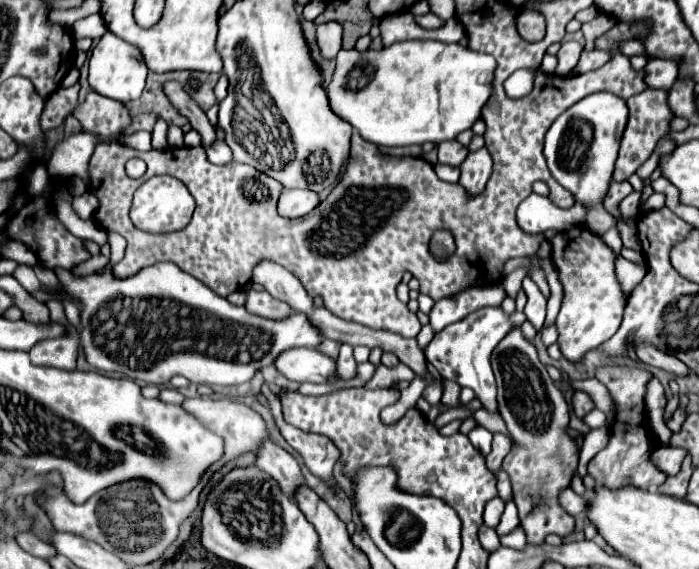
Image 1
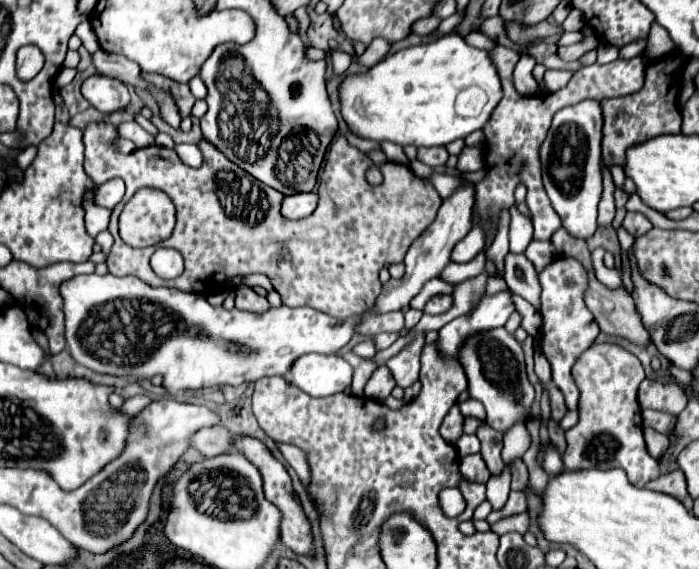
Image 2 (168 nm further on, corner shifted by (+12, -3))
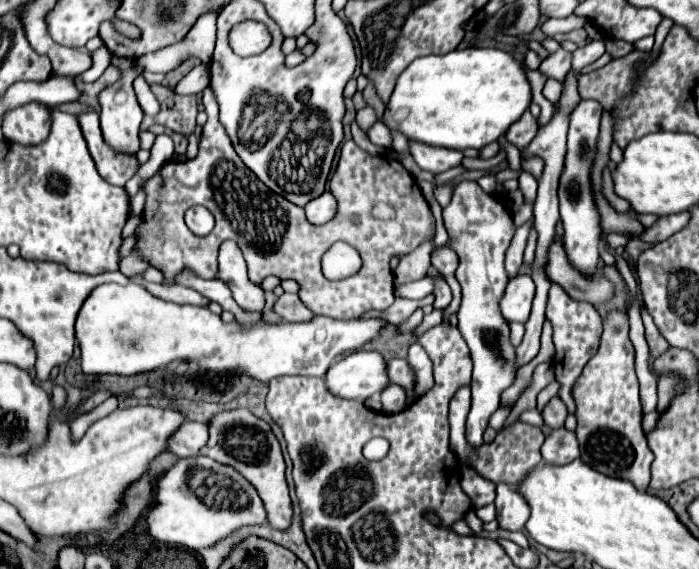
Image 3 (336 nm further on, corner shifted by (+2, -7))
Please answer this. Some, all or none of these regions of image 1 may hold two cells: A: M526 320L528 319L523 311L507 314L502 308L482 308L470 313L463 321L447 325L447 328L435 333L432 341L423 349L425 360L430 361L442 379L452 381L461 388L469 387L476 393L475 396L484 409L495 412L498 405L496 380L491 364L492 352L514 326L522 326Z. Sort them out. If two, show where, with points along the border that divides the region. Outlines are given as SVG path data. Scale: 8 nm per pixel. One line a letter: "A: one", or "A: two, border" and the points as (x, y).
A: one

